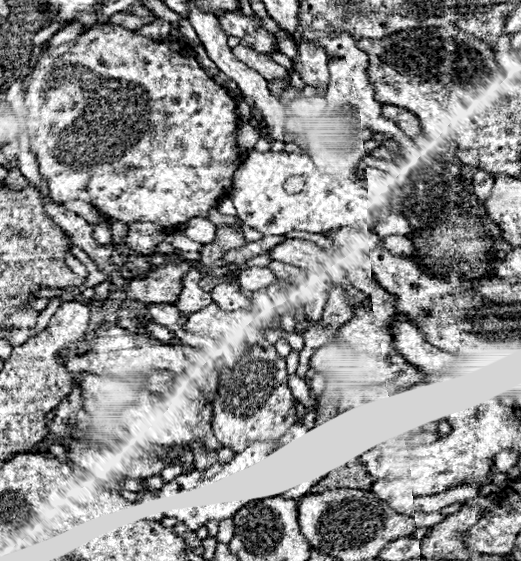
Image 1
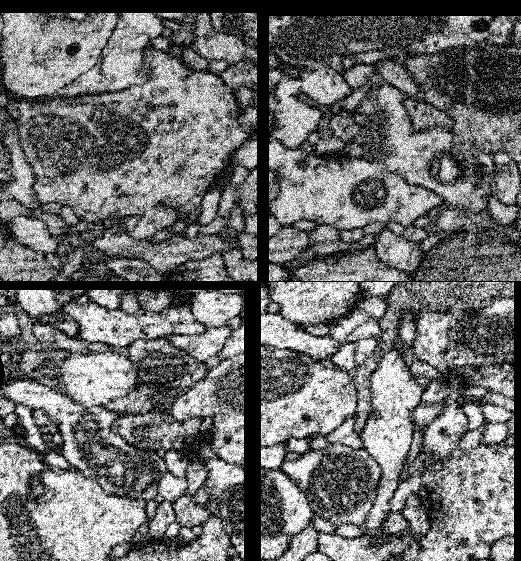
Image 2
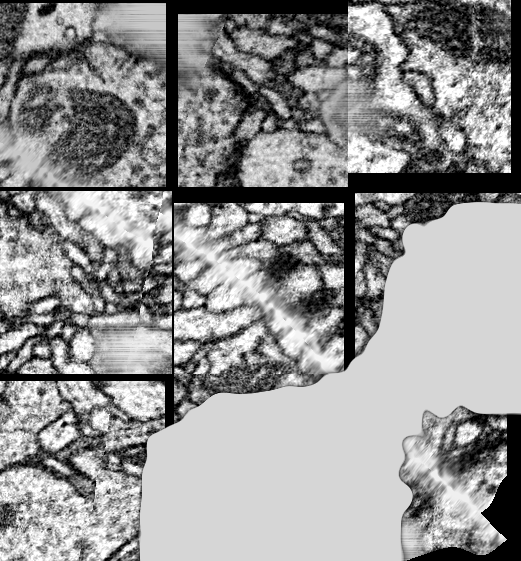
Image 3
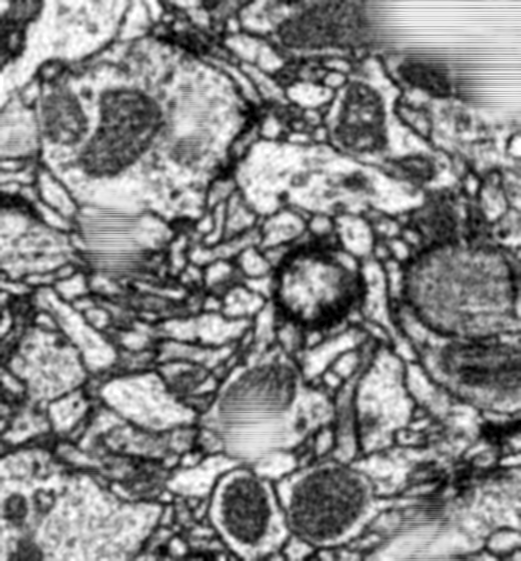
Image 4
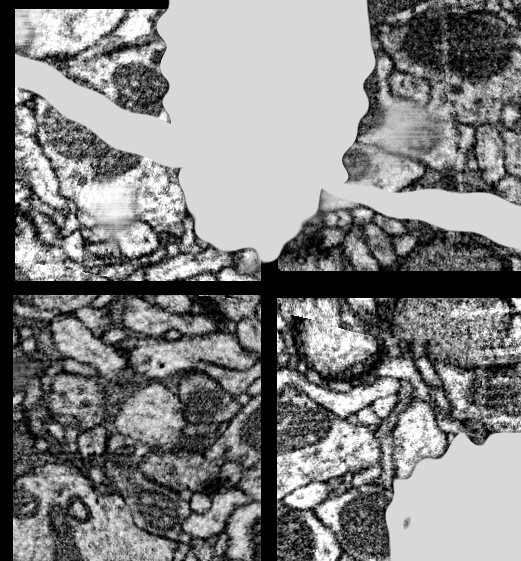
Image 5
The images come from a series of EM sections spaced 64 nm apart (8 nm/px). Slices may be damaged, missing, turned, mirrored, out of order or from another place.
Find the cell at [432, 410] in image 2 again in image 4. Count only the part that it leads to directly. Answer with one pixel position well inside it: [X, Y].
[405, 438]

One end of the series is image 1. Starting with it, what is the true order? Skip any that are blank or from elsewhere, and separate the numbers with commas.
1, 3, 4, 5, 2

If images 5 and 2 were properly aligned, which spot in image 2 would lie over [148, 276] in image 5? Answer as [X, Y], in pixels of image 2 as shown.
[156, 260]

